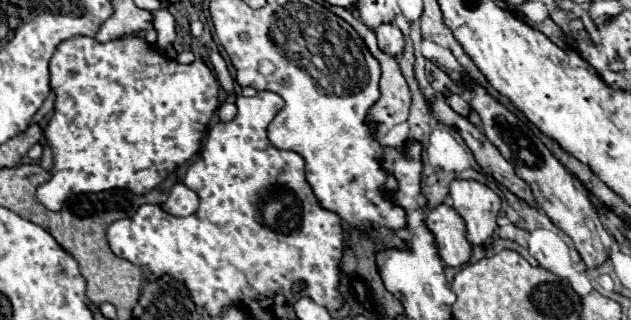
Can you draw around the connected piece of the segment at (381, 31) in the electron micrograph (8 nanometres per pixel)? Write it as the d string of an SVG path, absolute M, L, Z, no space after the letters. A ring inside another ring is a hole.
M385 23L385 25L379 25L375 29L375 35L377 35L377 43L379 43L379 49L391 57L399 57L403 55L403 45L405 45L405 39L403 39L403 33L393 25L393 23Z

